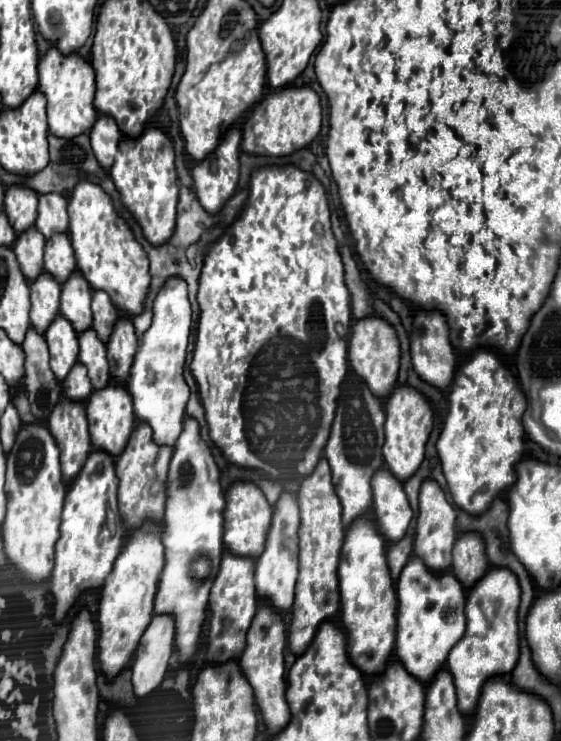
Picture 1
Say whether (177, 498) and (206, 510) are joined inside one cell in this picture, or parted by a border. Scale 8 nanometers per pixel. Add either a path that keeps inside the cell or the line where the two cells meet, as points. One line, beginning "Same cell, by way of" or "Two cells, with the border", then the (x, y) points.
Same cell, by way of (192, 511)

